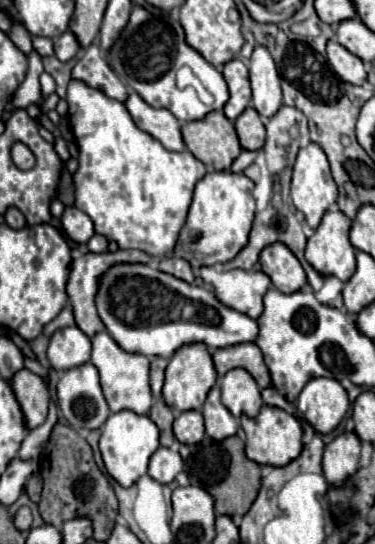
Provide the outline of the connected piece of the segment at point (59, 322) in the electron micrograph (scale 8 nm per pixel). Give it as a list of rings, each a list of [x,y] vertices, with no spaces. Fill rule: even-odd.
[[[65,306],[45,328],[43,328],[43,334],[45,336],[51,336],[55,330],[59,330],[59,328],[67,328],[67,326],[73,326],[75,324],[75,320],[73,320],[73,312],[71,312],[71,308],[69,306]]]

